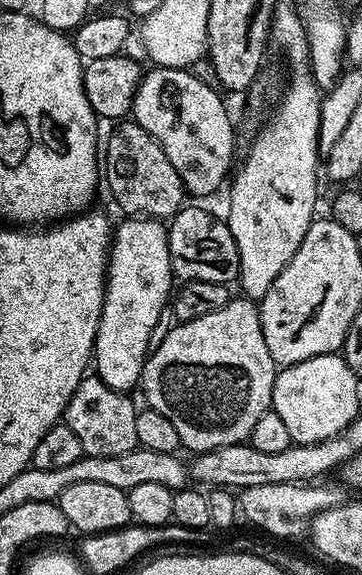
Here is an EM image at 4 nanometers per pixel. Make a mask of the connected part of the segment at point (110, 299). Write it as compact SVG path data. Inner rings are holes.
M125 217L116 224L111 240L111 246L109 248L109 268L105 270L105 300L103 301L103 313L99 317L99 329L97 330L97 336L93 342L93 358L91 360L91 367L94 371L96 378L103 381L103 385L109 385L111 389L120 391L122 393L132 392L132 387L136 388L141 381L141 374L145 368L145 360L149 357L148 341L150 340L150 334L154 332L155 325L158 324L159 315L165 307L170 306L171 292L175 287L175 276L172 271L171 263L171 249L168 248L168 226L162 220L159 219L147 219L144 217Z

